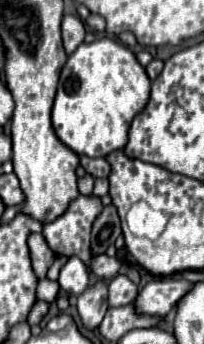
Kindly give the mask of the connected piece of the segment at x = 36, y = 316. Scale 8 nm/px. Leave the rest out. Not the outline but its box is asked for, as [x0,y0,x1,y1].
[27,301,49,326]

